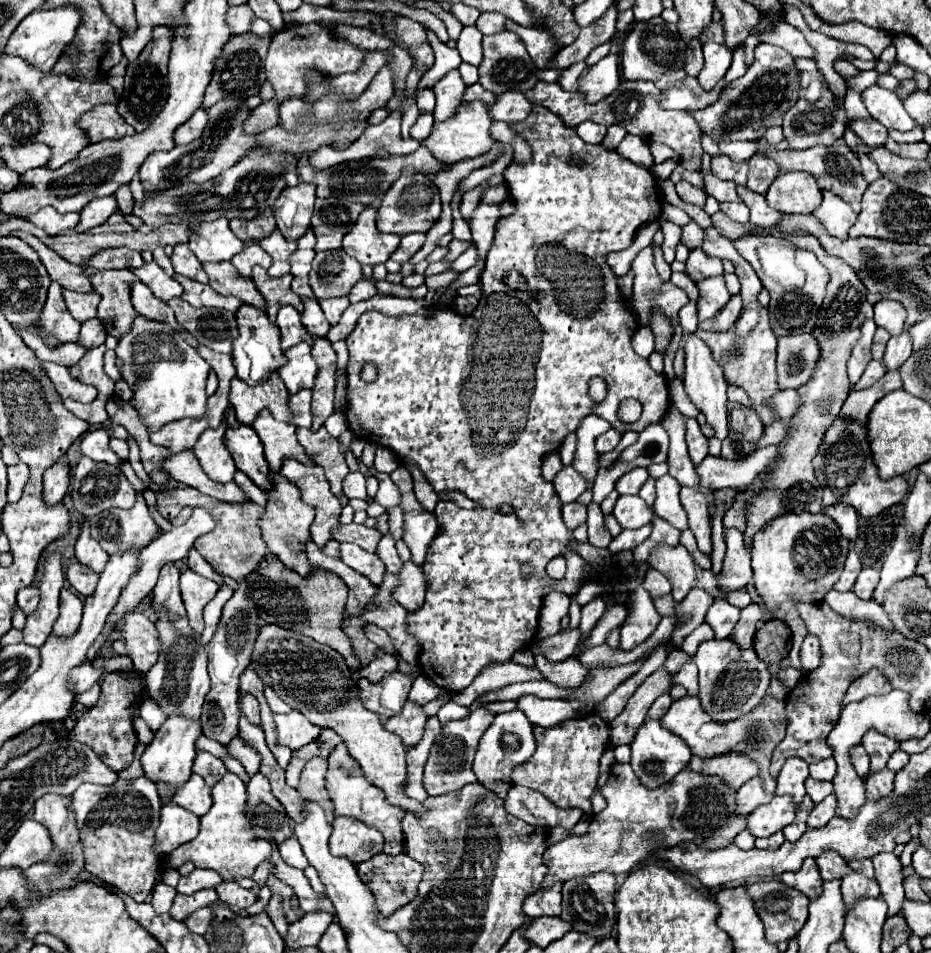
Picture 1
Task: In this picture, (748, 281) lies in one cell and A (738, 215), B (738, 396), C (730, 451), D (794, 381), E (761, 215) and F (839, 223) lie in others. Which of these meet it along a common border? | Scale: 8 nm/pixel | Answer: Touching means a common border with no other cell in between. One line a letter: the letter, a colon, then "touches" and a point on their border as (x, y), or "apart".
A: apart
B: touches (744, 391)
C: touches (758, 416)
D: touches (775, 364)
E: apart
F: apart

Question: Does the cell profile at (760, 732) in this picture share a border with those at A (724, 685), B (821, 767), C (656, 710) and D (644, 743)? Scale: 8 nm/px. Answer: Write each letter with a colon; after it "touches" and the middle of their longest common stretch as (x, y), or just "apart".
A: touches (726, 720)
B: apart
C: touches (666, 710)
D: touches (676, 735)

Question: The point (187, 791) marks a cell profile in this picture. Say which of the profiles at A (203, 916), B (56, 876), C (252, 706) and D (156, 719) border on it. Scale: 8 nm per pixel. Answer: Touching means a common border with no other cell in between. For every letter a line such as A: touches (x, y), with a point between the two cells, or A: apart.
A: apart
B: apart
C: apart
D: apart

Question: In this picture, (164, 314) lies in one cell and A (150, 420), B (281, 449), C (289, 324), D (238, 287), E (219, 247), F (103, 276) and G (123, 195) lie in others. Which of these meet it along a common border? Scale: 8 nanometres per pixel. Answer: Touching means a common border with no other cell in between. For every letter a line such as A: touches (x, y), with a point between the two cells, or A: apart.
A: touches (159, 320)
B: apart
C: apart
D: apart
E: apart
F: touches (130, 297)
G: apart

